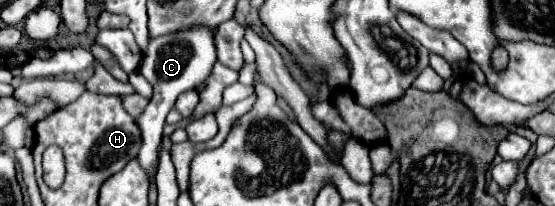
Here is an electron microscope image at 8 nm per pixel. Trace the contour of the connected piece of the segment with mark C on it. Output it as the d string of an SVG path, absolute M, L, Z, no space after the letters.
M190 28L188 32L174 32L168 36L160 36L160 38L152 40L148 50L144 52L140 72L156 88L156 92L150 98L150 104L144 110L144 116L140 116L136 122L140 124L140 130L144 134L144 146L138 152L138 160L140 160L140 164L144 164L144 168L150 176L156 172L158 144L162 140L164 120L166 120L168 112L172 110L178 94L202 84L210 76L216 60L218 60L216 44L214 44L214 36L212 36L210 28Z

